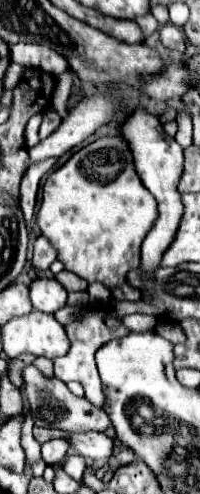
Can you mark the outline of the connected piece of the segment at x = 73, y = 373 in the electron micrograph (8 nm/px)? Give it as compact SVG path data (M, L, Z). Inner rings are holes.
M101 309L95 313L89 313L87 317L79 319L79 321L71 321L65 325L67 337L71 341L71 347L67 351L67 355L53 359L53 367L55 367L55 377L59 377L61 381L69 383L69 381L79 381L85 389L85 397L95 405L95 407L103 407L105 405L105 395L103 395L103 387L101 387L101 379L99 379L99 371L95 365L95 351L105 345L111 339L119 339L129 335L129 329L123 325L121 317L117 317L113 311Z

